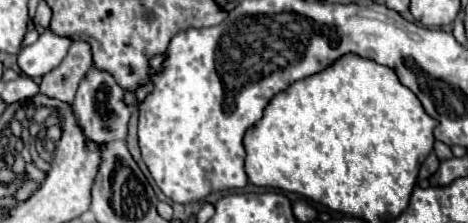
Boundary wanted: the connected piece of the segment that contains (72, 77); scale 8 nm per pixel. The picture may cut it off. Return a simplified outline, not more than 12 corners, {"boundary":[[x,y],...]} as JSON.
{"boundary":[[73,41],[59,67],[43,75],[41,93],[73,103],[91,69],[91,45]]}

